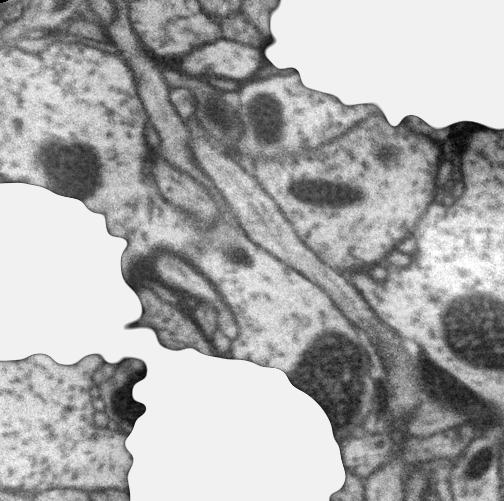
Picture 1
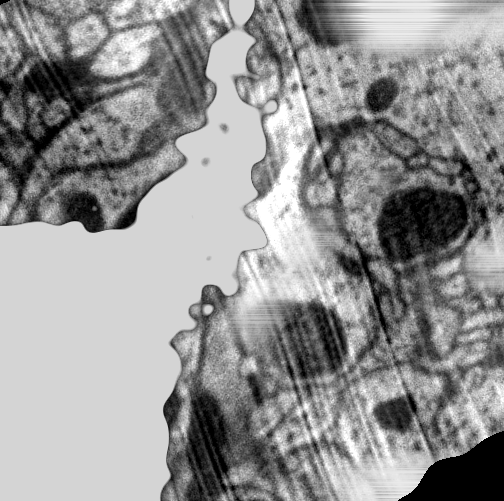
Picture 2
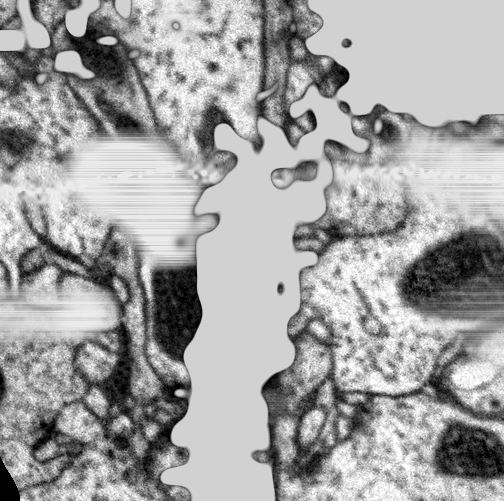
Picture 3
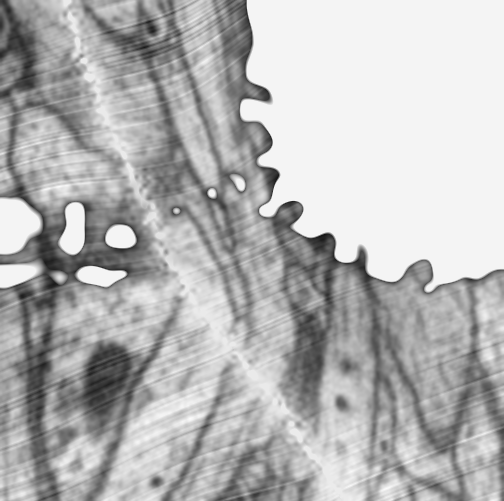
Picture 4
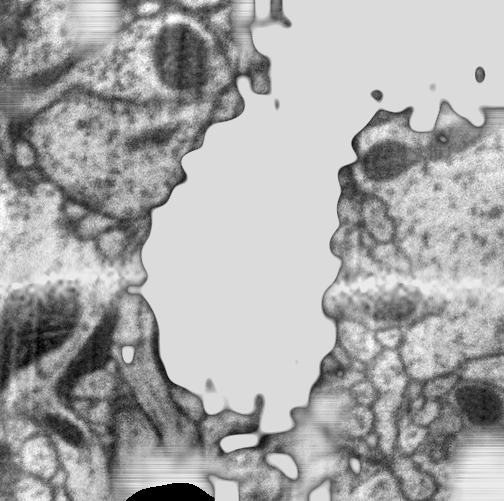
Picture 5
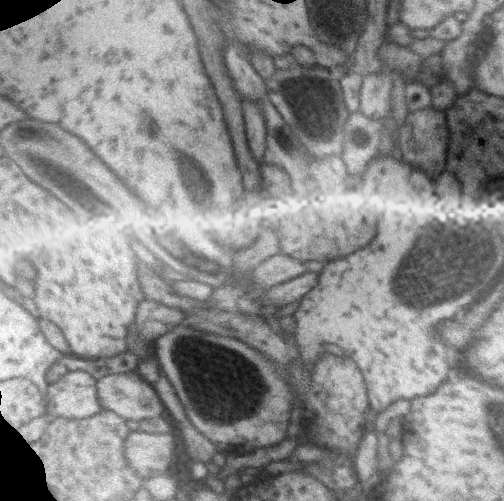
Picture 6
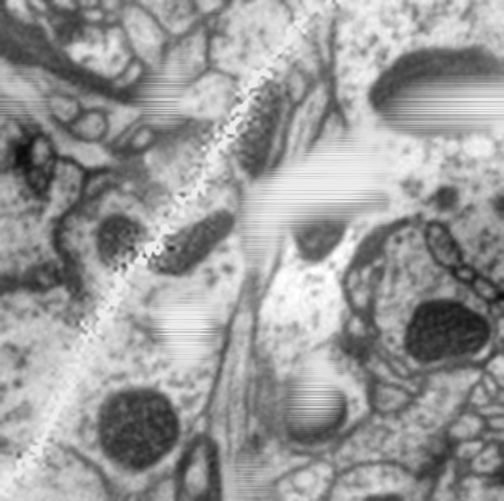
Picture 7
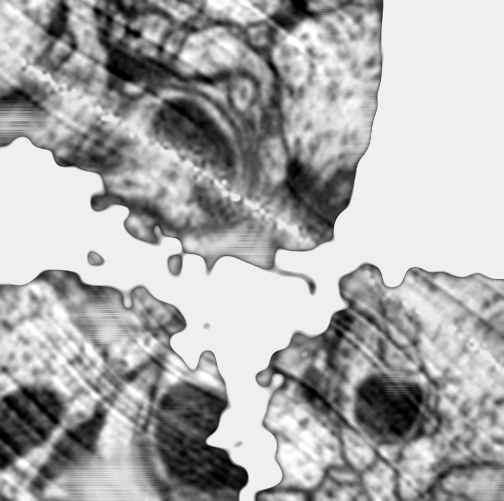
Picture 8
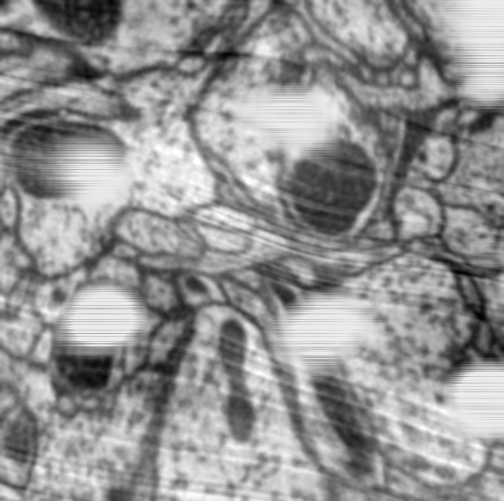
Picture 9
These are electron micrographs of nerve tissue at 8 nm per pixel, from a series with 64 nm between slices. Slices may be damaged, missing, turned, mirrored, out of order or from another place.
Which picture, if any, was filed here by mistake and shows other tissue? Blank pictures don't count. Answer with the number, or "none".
4

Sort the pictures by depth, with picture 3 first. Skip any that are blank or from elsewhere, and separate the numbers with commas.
3, 6, 9, 8, 5, 1, 2, 7

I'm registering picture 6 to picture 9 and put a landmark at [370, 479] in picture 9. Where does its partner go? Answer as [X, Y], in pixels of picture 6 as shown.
[5, 130]

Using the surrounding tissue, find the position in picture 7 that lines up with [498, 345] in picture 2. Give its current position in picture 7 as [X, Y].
[501, 463]

